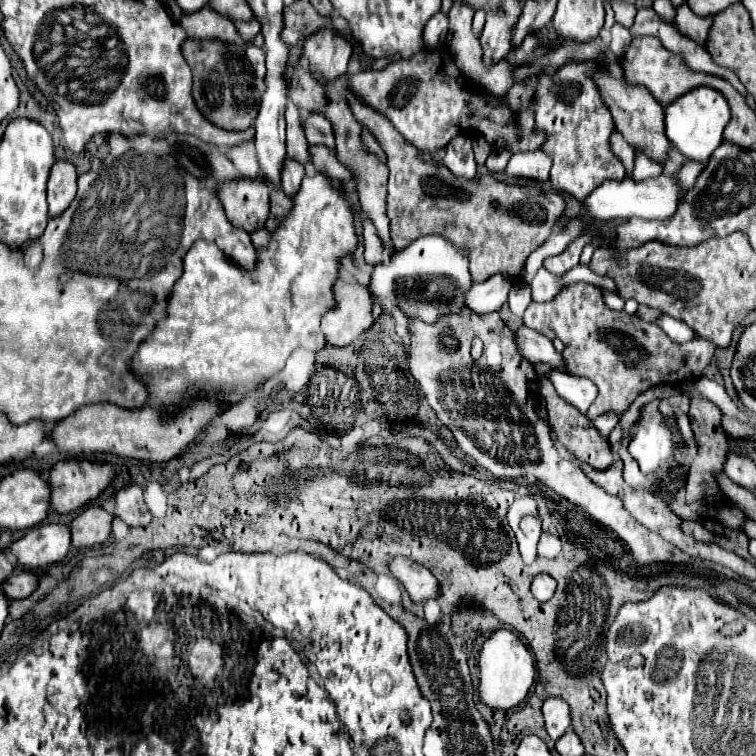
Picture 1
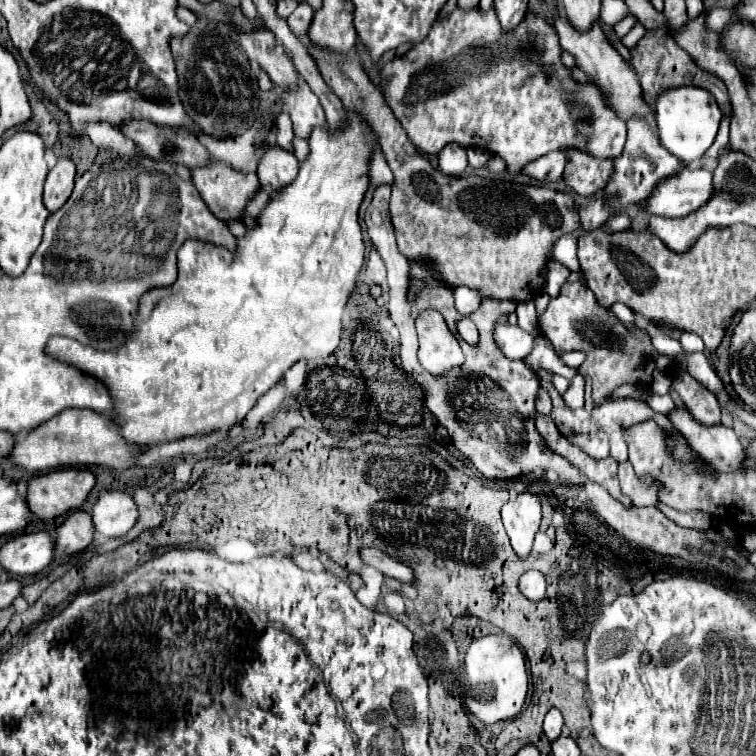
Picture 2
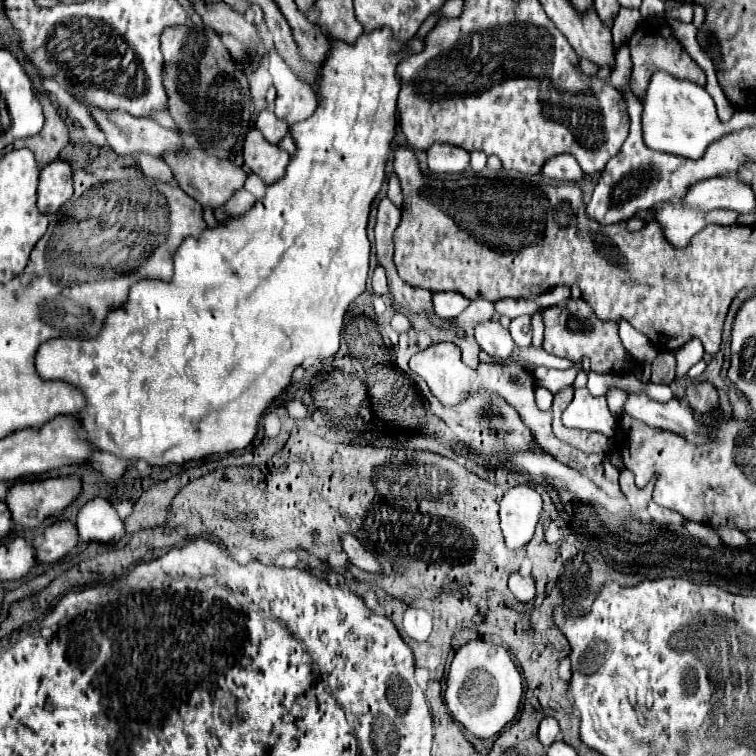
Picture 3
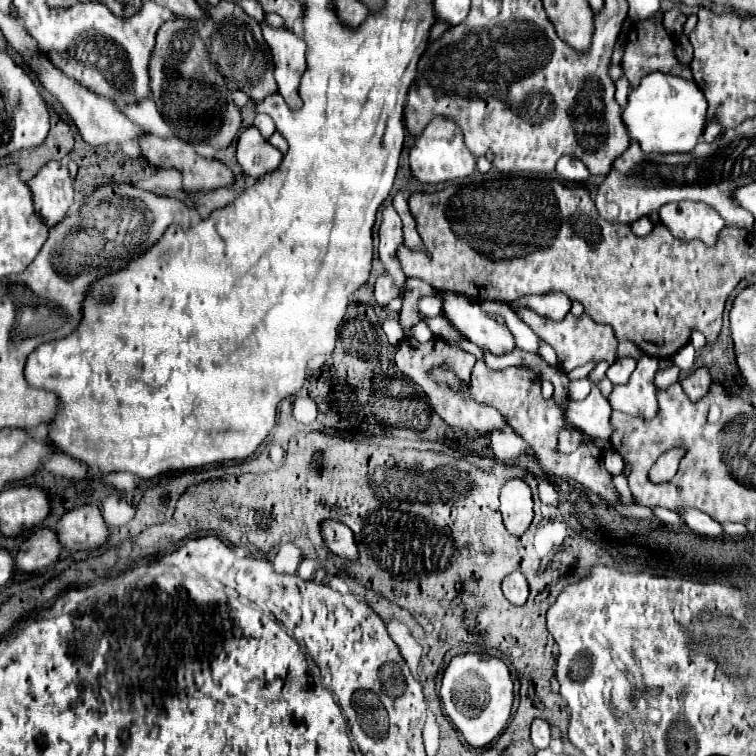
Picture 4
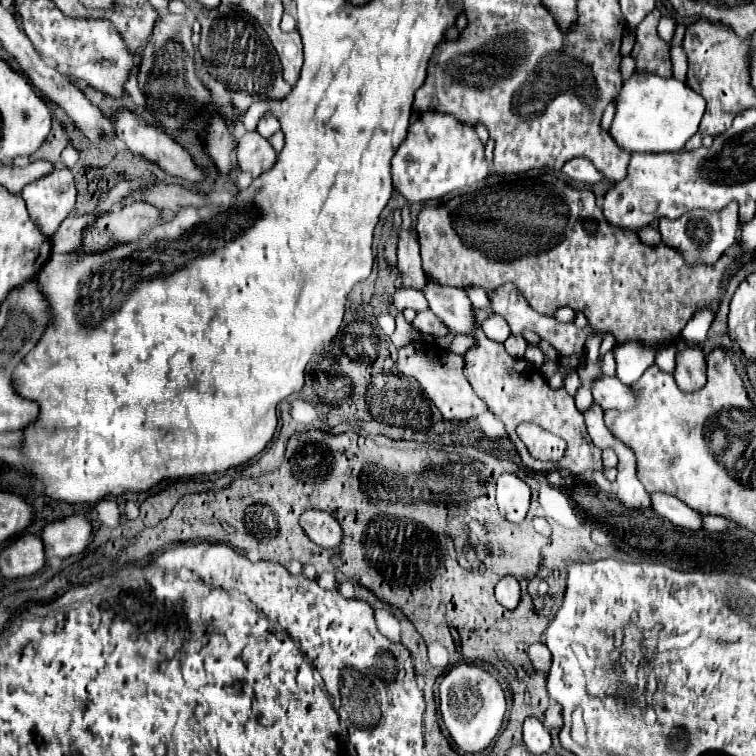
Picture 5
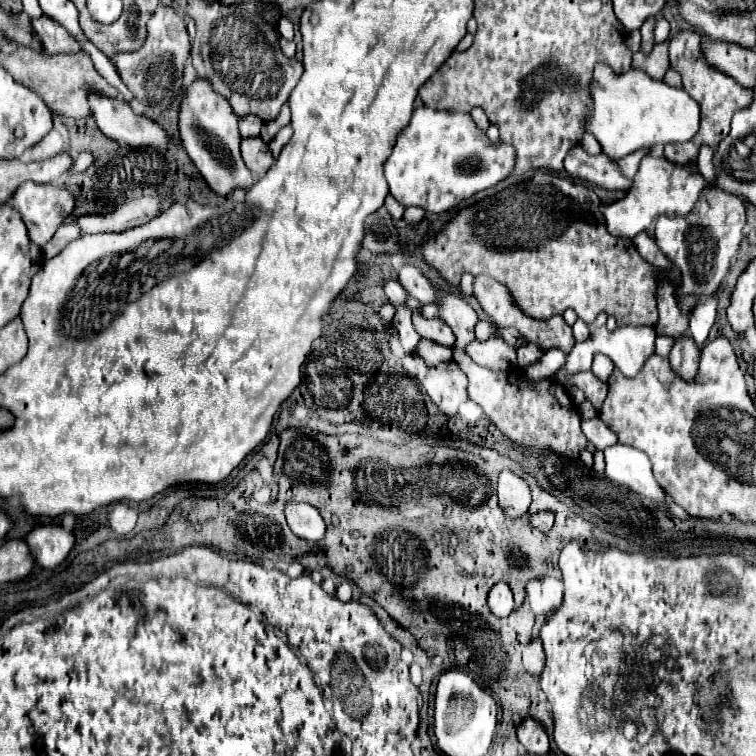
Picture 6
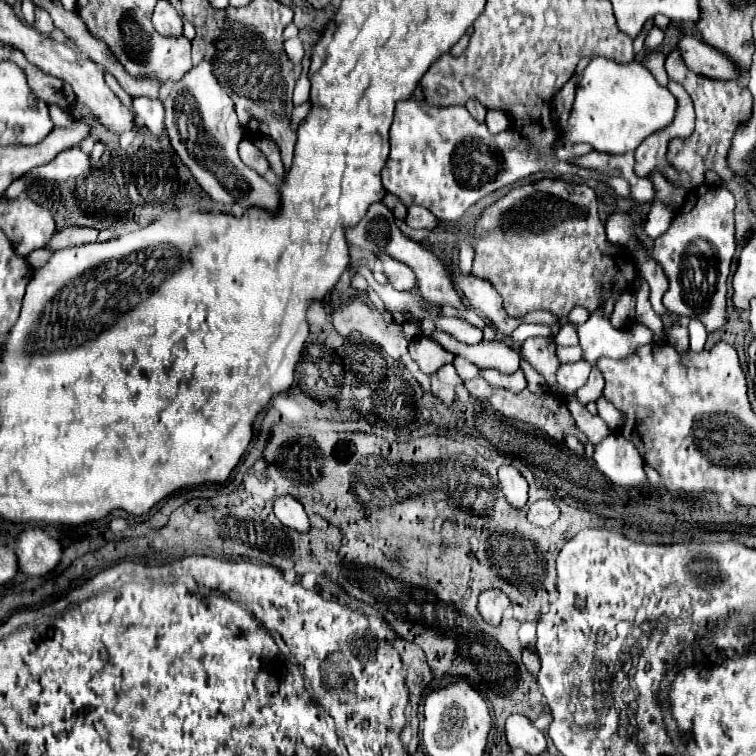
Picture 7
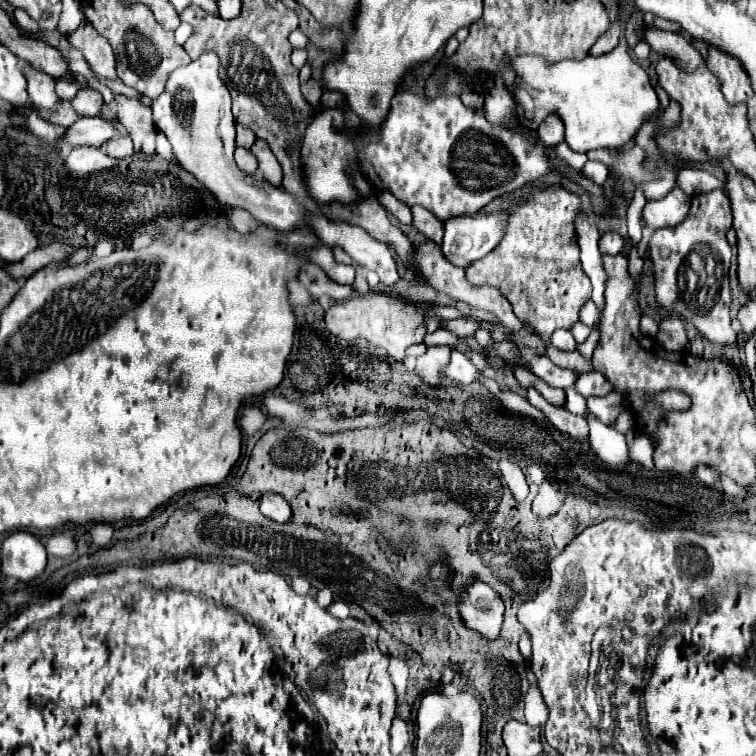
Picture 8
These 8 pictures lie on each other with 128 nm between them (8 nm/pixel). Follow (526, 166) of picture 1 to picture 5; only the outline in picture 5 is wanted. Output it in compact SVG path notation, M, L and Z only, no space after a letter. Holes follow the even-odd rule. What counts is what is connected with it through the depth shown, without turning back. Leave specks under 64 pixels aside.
M572 158L564 164L562 172L572 178L572 180L578 180L578 182L584 182L584 184L596 184L598 180L602 180L602 176L598 174L598 170L594 168L594 164L586 158Z

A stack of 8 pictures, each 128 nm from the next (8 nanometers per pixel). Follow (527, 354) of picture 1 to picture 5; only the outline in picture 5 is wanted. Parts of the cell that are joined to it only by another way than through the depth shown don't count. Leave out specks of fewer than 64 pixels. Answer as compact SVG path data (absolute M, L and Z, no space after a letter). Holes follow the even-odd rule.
M428 282L428 286L424 288L424 294L426 294L426 300L430 304L430 310L452 332L472 334L476 328L480 328L474 306L462 288L438 286L434 282ZM510 334L508 340L504 342L504 348L506 348L506 352L508 352L510 356L522 358L522 354L524 354L524 350L526 350L526 340L522 340L522 336Z

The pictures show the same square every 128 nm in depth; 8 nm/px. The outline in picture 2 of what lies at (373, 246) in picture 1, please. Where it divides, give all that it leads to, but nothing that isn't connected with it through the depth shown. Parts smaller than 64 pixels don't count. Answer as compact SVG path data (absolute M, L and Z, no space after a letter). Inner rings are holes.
M372 248L368 262L366 262L366 274L364 274L364 282L366 284L382 284L386 280L386 268L382 258L378 256L378 252Z

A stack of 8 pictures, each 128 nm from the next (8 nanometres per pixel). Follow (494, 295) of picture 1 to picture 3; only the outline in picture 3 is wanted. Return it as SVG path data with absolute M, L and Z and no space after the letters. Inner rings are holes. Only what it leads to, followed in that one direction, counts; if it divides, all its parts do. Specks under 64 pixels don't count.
M440 292L440 294L434 294L434 312L438 316L456 318L466 308L468 308L468 300L460 292Z

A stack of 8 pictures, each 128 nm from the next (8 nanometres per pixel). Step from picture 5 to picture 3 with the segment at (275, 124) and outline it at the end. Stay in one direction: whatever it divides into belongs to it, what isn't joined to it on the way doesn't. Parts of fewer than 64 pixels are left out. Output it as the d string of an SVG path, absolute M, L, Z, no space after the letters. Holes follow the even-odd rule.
M272 109L263 110L256 118L255 127L272 144L278 144L288 134L288 124L278 120Z

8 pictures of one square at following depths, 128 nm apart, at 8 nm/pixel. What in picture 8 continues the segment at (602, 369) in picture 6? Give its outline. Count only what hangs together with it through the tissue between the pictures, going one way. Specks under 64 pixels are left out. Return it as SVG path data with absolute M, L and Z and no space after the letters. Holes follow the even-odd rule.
M586 372L586 374L580 374L576 382L576 392L582 394L584 398L606 396L612 392L612 384L600 372Z

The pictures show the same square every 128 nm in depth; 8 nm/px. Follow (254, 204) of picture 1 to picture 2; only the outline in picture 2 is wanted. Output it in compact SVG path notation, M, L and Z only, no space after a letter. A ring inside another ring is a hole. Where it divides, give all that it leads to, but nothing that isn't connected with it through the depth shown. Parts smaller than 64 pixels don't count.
M212 162L210 166L204 166L204 168L194 168L192 178L194 178L194 186L198 188L200 196L208 204L210 212L214 216L218 216L220 220L224 220L224 222L236 222L236 220L242 222L242 212L244 212L246 204L260 190L260 180L258 180L258 176L254 172L244 174L244 172L228 168L222 162Z

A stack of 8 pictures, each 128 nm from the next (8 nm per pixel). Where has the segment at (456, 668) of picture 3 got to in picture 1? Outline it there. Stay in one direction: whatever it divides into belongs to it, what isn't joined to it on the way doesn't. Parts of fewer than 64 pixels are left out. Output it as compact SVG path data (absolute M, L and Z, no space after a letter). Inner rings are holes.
M496 630L482 646L480 656L478 656L478 668L480 668L480 698L484 704L490 708L498 710L508 710L520 706L528 690L534 684L536 678L536 662L526 644L510 630Z

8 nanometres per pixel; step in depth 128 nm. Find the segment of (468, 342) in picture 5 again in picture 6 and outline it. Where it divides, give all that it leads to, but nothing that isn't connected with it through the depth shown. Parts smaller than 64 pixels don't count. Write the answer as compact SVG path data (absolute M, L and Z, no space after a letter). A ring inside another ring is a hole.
M426 338L420 340L416 352L424 358L424 362L426 362L428 366L434 366L434 364L440 364L440 362L446 362L446 360L452 360L452 348L434 344L434 342L426 340Z

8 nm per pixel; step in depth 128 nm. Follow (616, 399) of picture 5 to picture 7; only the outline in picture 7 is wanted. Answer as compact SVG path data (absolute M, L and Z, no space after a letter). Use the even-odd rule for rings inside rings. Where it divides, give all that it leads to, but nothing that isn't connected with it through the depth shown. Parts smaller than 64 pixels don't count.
M580 360L574 364L562 364L556 378L558 378L558 386L566 396L572 396L582 384L586 384L586 376L588 376L588 368L590 364ZM604 397L598 398L596 400L596 406L598 409L598 416L604 420L610 430L618 430L623 425L622 414Z

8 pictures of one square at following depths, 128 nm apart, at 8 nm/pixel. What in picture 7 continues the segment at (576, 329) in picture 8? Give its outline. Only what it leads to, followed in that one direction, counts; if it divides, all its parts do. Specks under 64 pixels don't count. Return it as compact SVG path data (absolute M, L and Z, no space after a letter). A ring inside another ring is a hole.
M600 310L590 314L588 322L577 325L577 333L582 346L582 360L590 364L596 364L602 356L614 360L634 356L640 346L652 342L652 332L646 324L635 321L635 325L618 330L610 320L604 320ZM562 323L554 324L554 326L544 326L542 324L521 324L511 334L511 338L515 342L523 343L529 337L541 336L549 338L554 337L562 327Z

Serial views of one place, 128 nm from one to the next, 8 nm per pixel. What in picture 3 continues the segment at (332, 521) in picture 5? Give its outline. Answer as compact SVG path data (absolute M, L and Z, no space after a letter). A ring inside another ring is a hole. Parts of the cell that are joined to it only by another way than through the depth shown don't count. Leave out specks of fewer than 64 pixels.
M344 536L342 538L344 544L344 552L348 554L350 562L366 572L374 572L374 574L382 574L382 568L378 568L378 560L374 560L374 554L368 552L354 536Z

